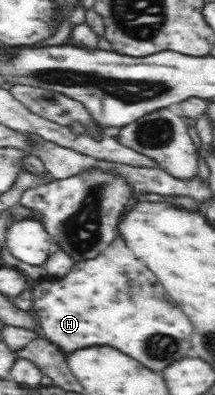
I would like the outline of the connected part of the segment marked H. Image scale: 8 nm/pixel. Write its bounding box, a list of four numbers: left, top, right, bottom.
[31,234,192,371]

